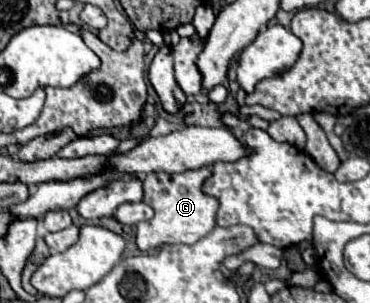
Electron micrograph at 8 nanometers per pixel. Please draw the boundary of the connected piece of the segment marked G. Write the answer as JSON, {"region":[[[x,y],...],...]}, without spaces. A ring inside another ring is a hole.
{"region":[[[212,168],[186,170],[182,174],[166,174],[154,172],[146,174],[142,180],[144,202],[154,208],[154,218],[148,222],[140,222],[136,226],[136,244],[142,252],[158,248],[162,244],[194,244],[216,226],[216,210],[218,200],[202,192],[202,184],[212,176]]]}

